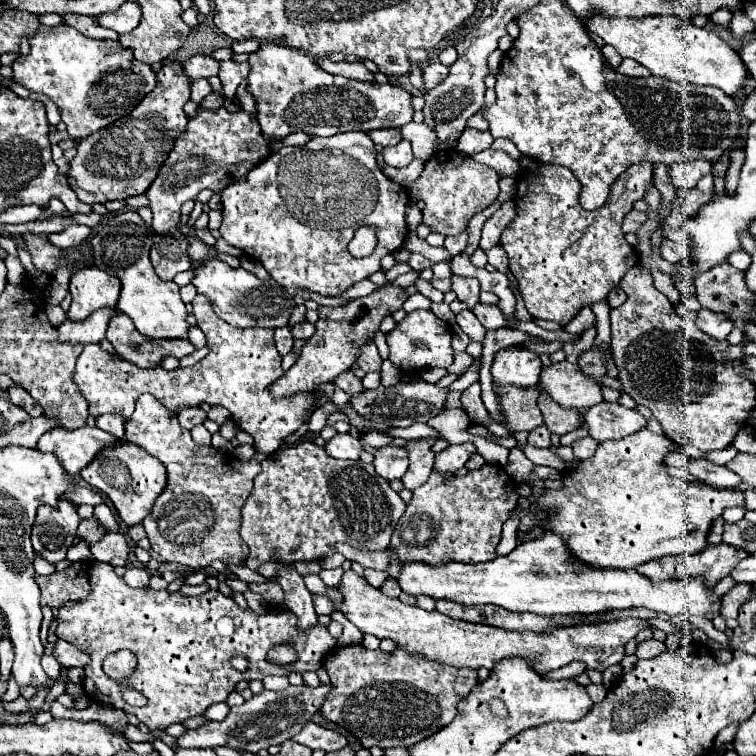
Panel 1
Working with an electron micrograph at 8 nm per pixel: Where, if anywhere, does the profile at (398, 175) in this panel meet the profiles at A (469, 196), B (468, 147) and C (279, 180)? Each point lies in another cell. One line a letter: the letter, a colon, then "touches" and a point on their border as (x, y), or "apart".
A: touches (417, 177)
B: apart
C: touches (390, 178)

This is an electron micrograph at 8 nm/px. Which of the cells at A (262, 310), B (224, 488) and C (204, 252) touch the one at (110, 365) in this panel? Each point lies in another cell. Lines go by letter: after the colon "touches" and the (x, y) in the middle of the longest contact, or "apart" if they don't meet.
A: touches (227, 322)
B: touches (155, 398)
C: apart

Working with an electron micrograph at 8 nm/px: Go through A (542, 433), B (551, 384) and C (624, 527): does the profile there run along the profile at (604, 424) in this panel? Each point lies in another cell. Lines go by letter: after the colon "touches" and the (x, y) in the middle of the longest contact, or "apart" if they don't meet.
A: apart
B: touches (596, 404)
C: touches (623, 437)

